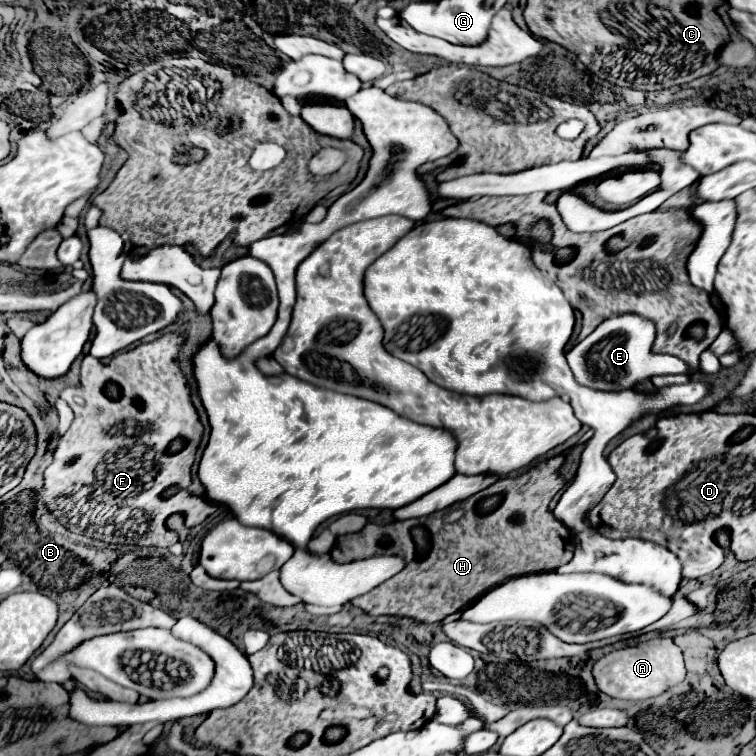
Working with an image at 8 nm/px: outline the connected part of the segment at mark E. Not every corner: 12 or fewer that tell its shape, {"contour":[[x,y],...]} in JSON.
{"contour":[[634,312],[596,326],[568,354],[580,386],[622,392],[686,374],[656,354],[656,324]]}

